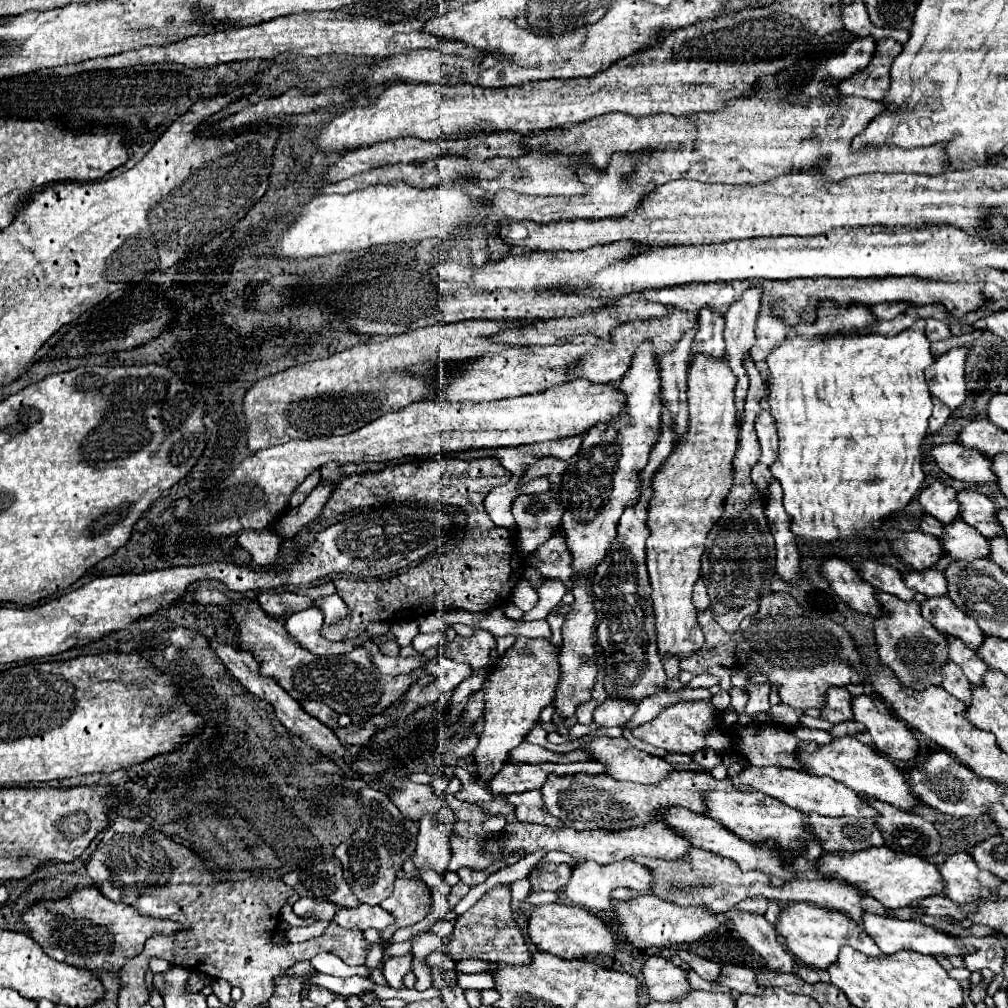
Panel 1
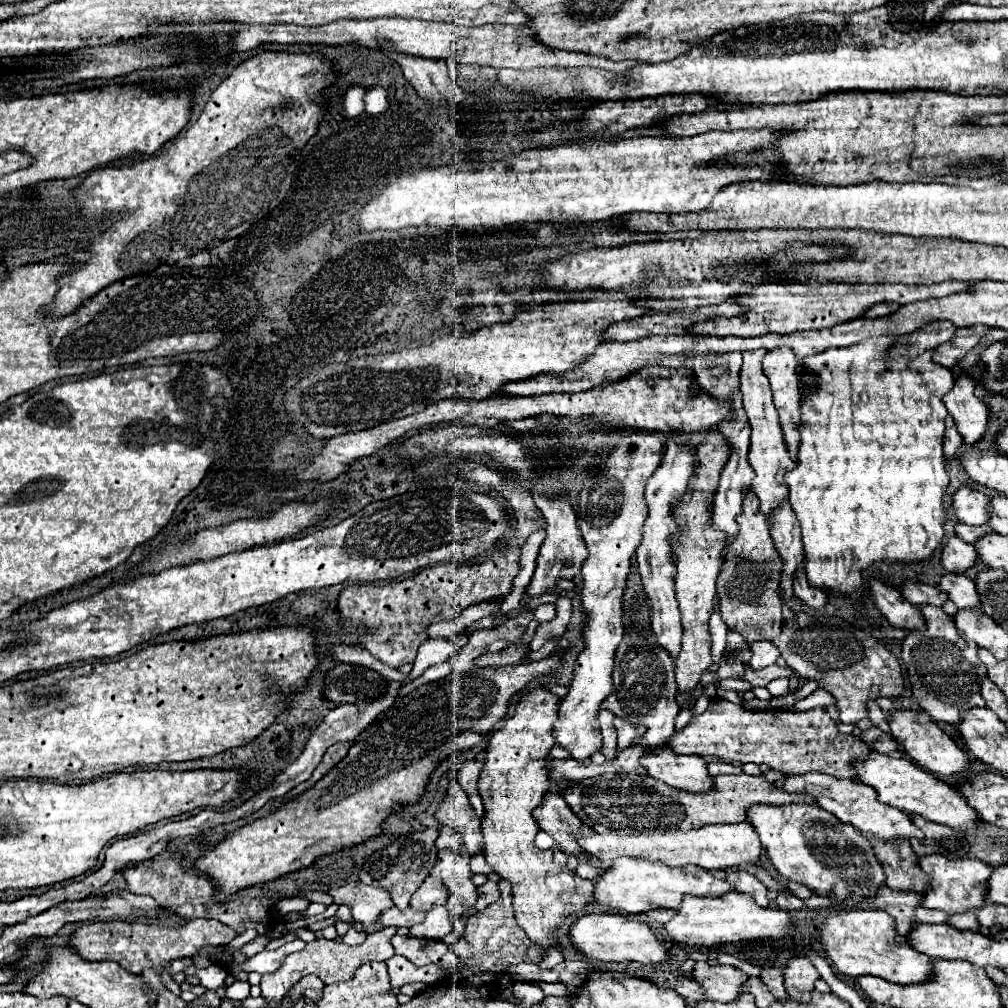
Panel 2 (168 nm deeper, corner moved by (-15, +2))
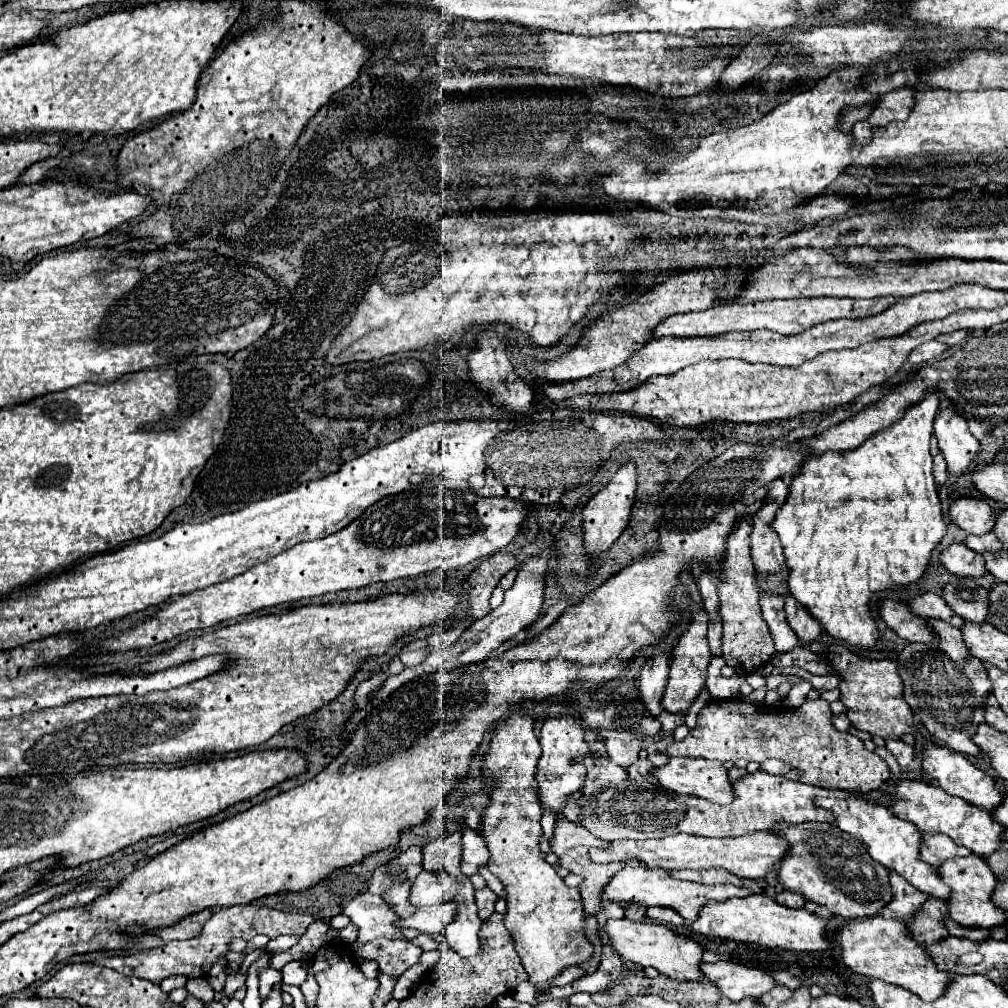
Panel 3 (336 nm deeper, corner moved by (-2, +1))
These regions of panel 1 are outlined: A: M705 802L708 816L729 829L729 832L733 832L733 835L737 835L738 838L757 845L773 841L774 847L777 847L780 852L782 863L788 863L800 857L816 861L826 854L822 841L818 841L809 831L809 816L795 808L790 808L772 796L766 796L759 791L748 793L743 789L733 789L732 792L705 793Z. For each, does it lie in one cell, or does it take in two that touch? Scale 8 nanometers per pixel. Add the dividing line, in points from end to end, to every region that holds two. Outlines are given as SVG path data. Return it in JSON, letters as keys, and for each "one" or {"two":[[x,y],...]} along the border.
{"A":"one"}

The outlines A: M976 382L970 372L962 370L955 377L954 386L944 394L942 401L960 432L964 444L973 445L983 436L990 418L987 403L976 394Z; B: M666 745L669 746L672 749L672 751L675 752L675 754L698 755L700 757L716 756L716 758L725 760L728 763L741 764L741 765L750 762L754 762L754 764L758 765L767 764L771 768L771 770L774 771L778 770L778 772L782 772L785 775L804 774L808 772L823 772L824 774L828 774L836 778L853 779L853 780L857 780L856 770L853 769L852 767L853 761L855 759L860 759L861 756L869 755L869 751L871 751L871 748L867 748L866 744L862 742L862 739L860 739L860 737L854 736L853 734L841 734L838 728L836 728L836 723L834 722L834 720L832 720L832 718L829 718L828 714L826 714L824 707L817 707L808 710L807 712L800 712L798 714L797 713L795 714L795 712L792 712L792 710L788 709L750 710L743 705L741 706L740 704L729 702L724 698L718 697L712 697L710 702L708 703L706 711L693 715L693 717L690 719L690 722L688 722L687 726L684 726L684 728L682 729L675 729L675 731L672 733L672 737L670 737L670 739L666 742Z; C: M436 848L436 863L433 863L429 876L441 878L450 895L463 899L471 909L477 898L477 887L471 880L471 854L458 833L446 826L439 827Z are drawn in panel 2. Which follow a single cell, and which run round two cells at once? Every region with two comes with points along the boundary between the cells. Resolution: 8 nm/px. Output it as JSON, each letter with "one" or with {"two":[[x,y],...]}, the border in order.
{"A":"one","B":"one","C":"one"}

